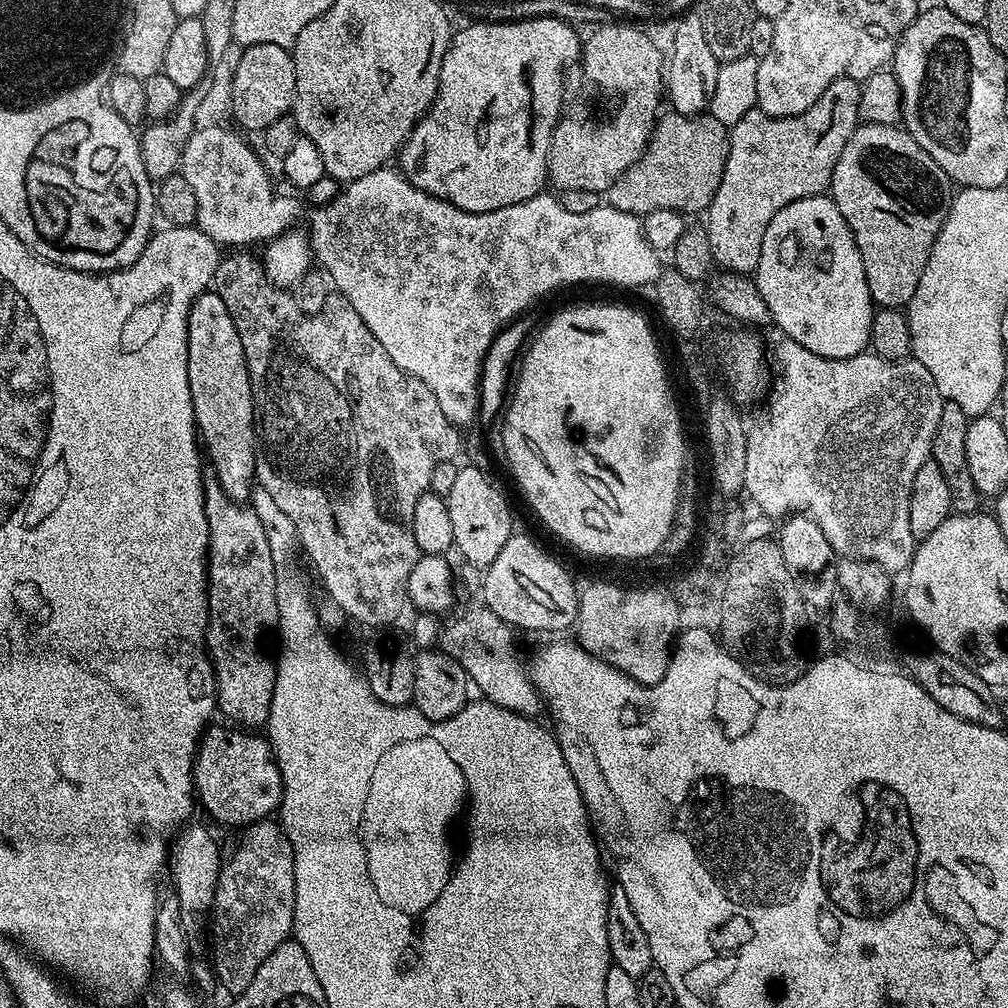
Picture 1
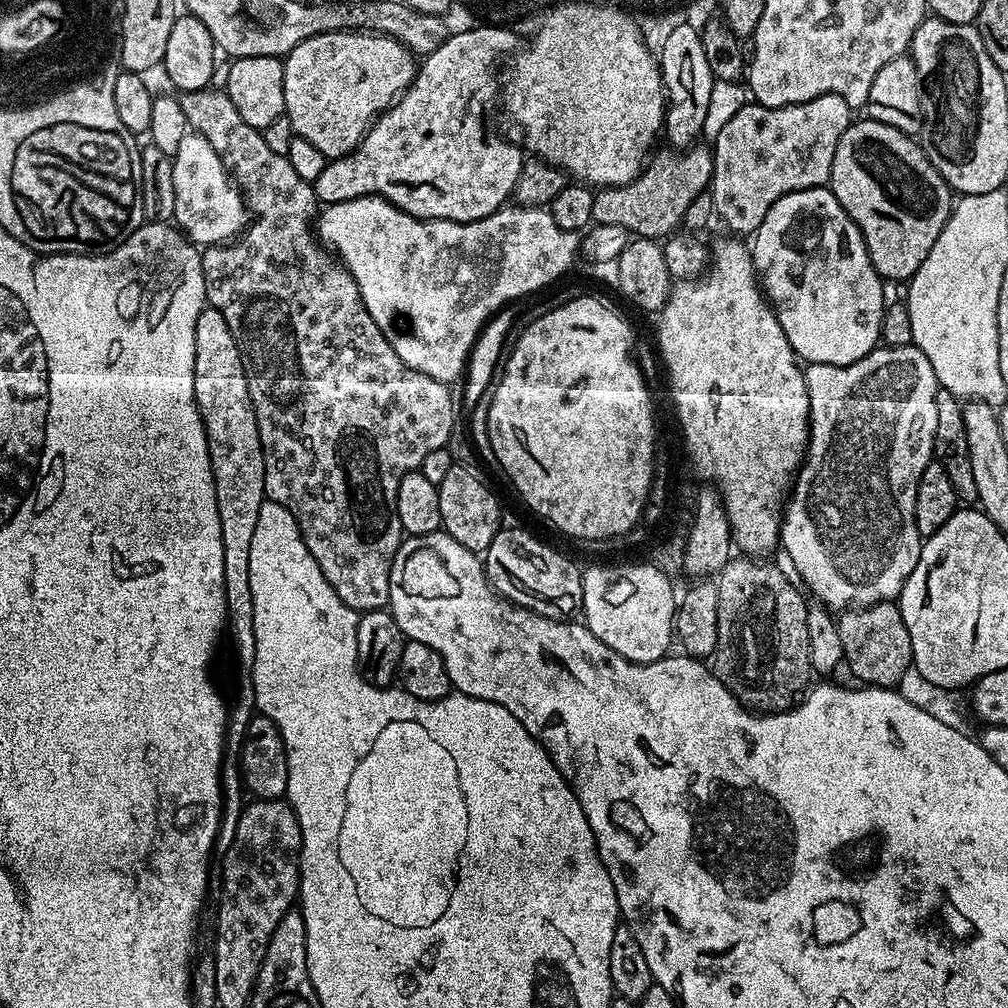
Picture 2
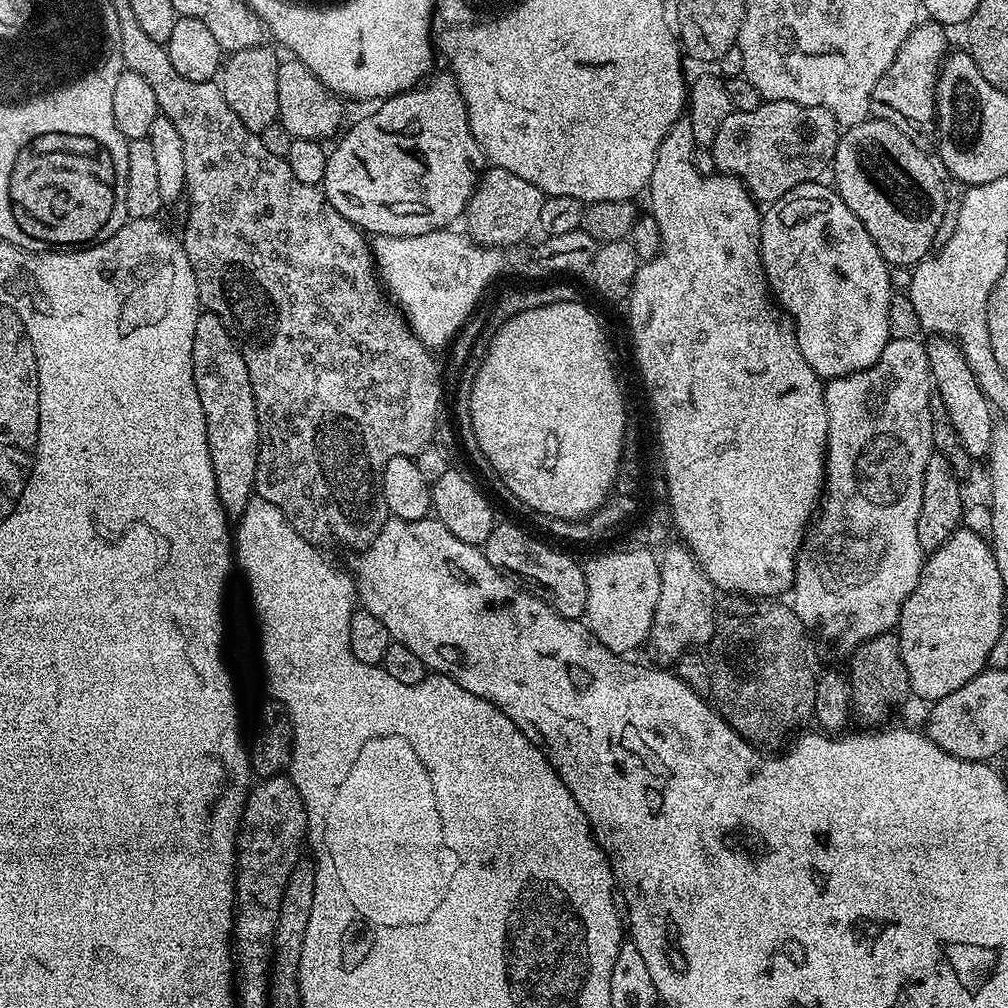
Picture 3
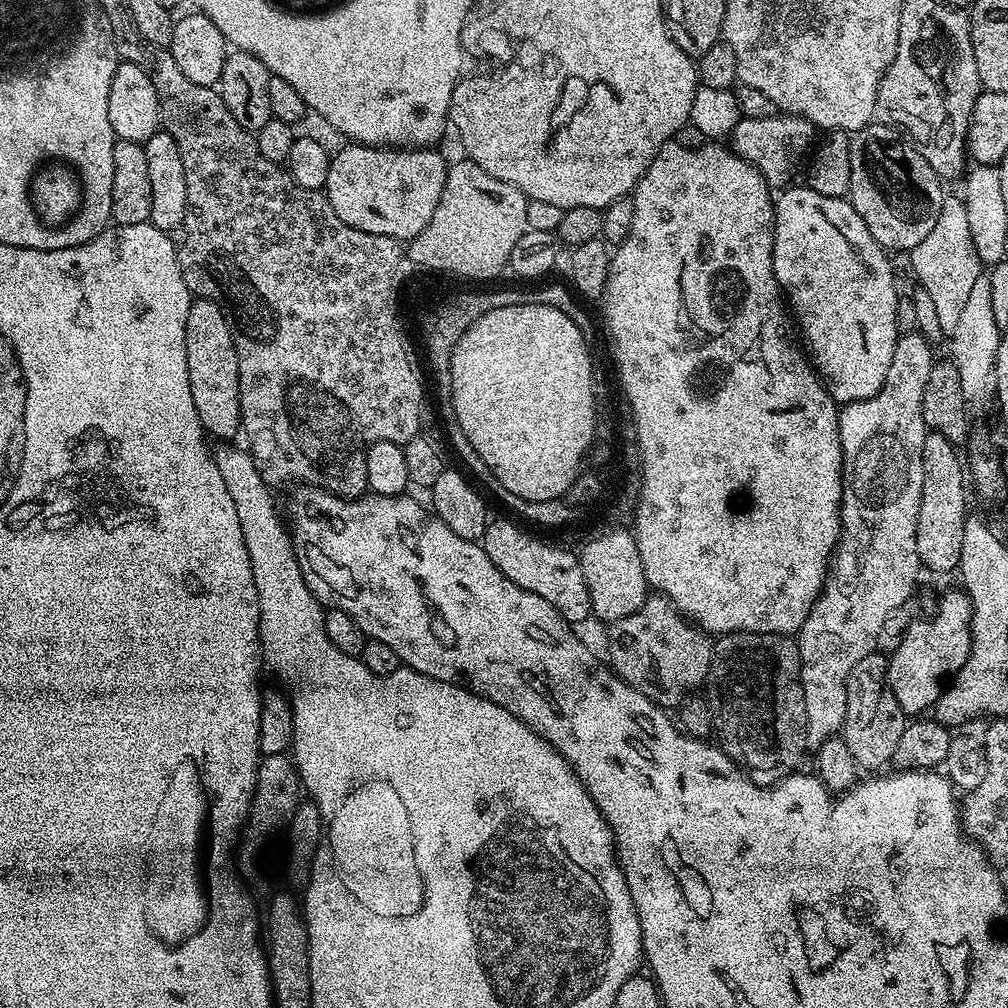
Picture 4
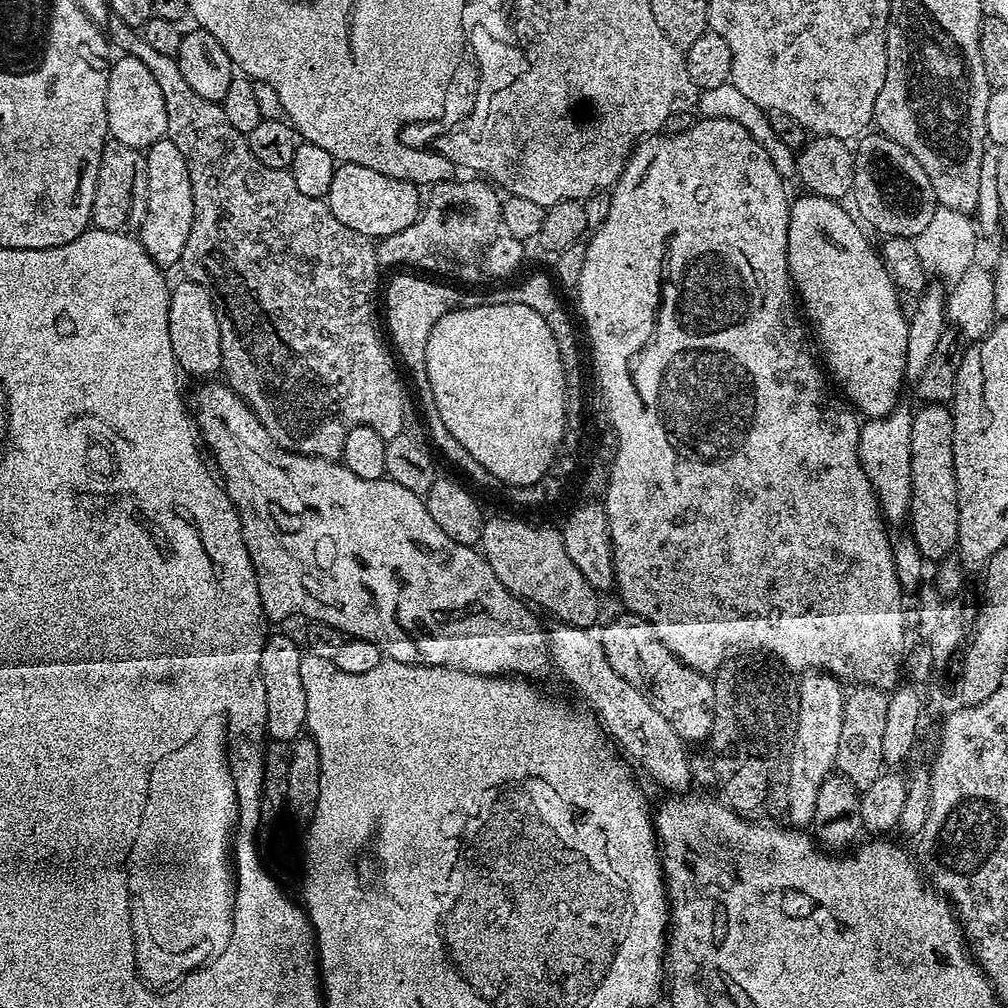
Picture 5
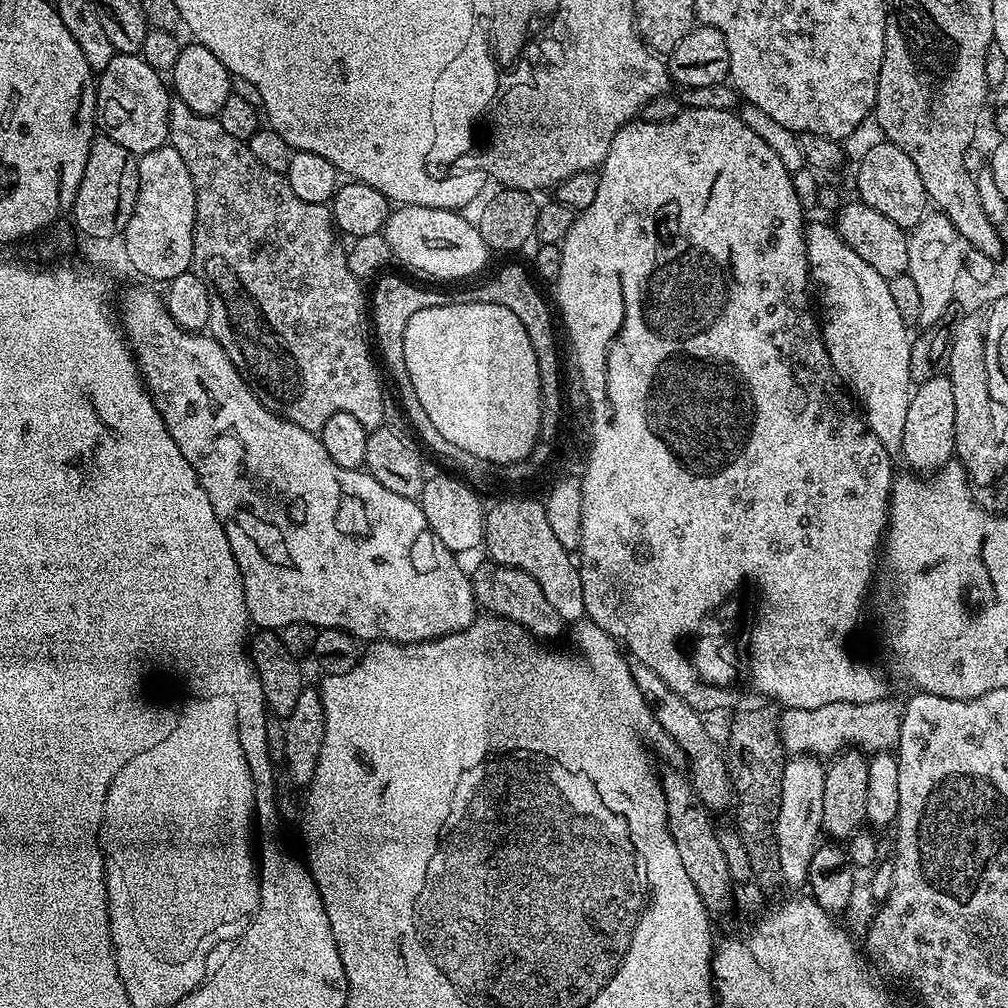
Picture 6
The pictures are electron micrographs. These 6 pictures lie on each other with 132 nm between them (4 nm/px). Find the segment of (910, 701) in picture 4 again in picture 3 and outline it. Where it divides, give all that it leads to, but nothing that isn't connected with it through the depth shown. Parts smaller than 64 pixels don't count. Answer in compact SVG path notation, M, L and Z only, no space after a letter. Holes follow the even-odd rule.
M961 526L942 547L931 552L925 559L918 586L914 586L910 598L906 598L902 606L898 625L900 653L908 671L908 686L913 697L927 702L938 701L961 689L985 670L991 650L1006 629L1004 596L1006 590L1002 586L1002 574L998 574L998 562L991 543L983 535Z

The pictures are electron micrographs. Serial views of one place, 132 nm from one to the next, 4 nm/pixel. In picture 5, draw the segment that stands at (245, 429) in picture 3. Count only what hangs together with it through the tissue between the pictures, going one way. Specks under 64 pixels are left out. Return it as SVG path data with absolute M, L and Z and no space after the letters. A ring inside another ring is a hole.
M180 278L177 284L171 285L168 297L170 310L170 346L174 350L174 358L181 373L189 372L192 376L212 378L221 371L222 334L218 334L218 314L214 310L214 302L210 298L210 290L198 282Z

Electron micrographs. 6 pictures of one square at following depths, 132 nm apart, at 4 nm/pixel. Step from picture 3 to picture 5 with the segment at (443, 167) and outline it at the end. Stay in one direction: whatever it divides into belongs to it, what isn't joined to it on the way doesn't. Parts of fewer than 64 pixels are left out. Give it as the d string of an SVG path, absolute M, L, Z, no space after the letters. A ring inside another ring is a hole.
M337 163L326 199L338 222L363 236L379 238L398 234L398 230L406 230L416 221L422 211L420 192L417 185L378 174L378 170L369 170L367 166Z

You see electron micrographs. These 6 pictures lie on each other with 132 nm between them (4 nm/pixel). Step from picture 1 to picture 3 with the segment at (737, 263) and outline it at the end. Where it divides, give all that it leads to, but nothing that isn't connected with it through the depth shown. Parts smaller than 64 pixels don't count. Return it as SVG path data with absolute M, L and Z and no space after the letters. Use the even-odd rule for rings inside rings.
M770 100L760 103L758 110L732 111L726 122L718 126L718 134L714 134L714 142L710 149L717 173L735 176L747 186L753 200L767 206L785 196L790 190L794 190L794 186L819 181L823 177L820 175L829 171L841 135L841 125L836 123L830 110L818 106L802 106L798 102Z

